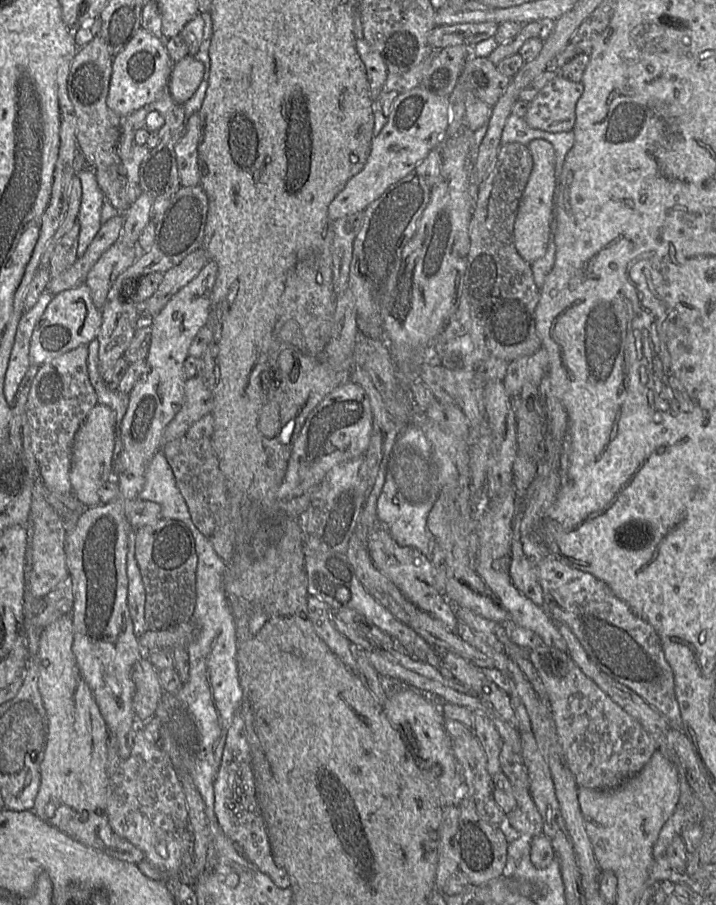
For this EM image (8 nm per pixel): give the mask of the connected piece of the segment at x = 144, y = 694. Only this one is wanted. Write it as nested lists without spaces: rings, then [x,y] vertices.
[[[145,655],[133,665],[131,677],[135,684],[134,714],[138,723],[144,723],[153,717],[164,693],[159,672]]]

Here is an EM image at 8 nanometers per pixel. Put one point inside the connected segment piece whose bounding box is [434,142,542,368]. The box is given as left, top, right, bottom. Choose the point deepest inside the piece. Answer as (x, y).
(497, 304)

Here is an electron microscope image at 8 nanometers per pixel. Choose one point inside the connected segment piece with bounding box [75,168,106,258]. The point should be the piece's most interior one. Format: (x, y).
(89, 217)

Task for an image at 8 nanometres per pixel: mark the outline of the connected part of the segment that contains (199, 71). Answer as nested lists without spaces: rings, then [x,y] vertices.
[[[191,55],[173,64],[169,92],[176,103],[184,105],[194,95],[203,79],[204,70],[203,63]]]

